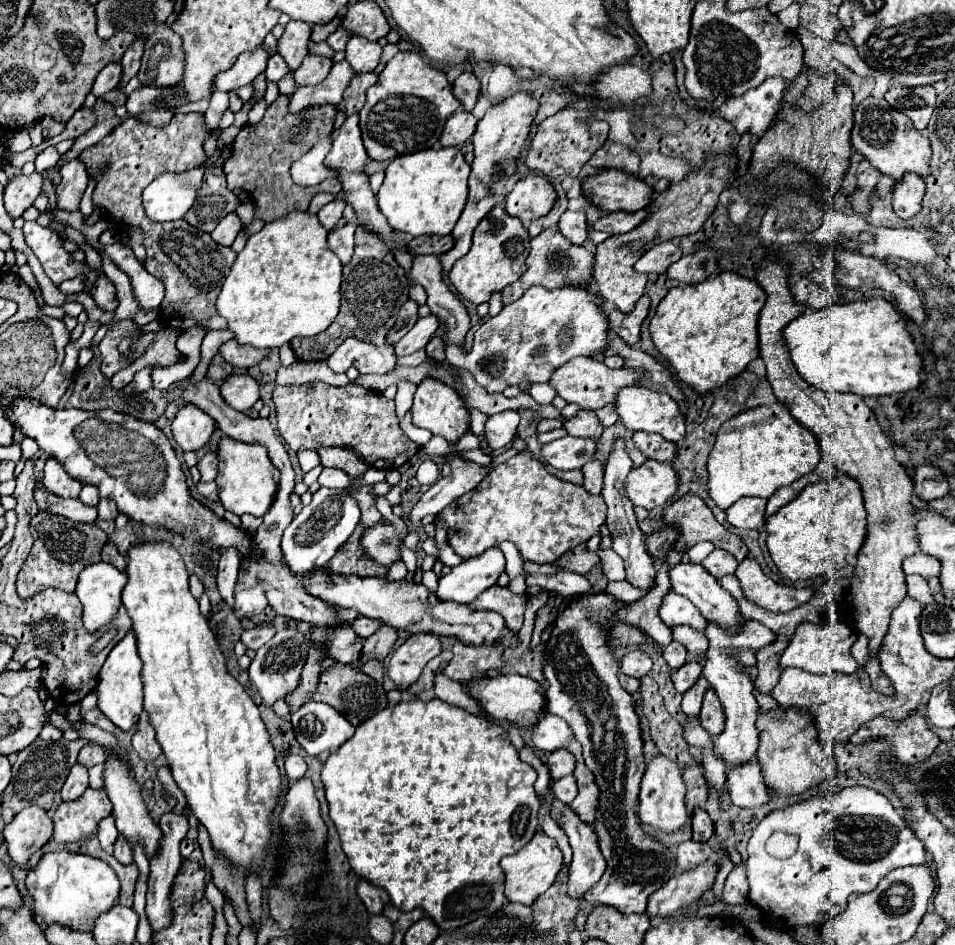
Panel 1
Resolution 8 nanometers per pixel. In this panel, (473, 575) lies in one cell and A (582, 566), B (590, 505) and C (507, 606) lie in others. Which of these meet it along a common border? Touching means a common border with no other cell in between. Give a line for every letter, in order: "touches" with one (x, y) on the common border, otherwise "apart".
A: apart
B: touches (481, 553)
C: touches (482, 592)

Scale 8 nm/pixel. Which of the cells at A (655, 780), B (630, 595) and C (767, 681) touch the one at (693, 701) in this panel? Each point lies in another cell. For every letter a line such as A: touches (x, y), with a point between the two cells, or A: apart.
A: apart
B: apart
C: apart

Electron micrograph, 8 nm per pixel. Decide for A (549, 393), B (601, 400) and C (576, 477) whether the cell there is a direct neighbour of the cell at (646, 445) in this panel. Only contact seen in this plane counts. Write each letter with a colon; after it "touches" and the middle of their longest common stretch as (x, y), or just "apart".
A: apart
B: apart
C: apart

